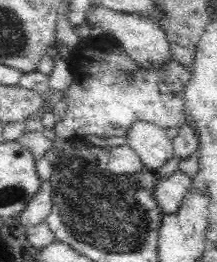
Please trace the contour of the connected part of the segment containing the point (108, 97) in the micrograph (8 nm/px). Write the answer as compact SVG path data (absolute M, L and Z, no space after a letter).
M110 34L82 39L82 44L72 50L68 62L74 79L63 92L66 112L52 127L60 139L81 140L88 134L124 137L136 120L145 120L164 130L184 124L189 69L173 61L165 61L152 71L142 69Z

